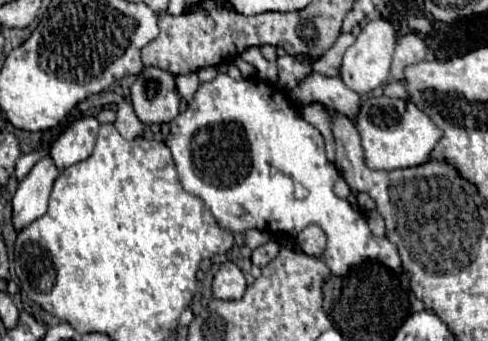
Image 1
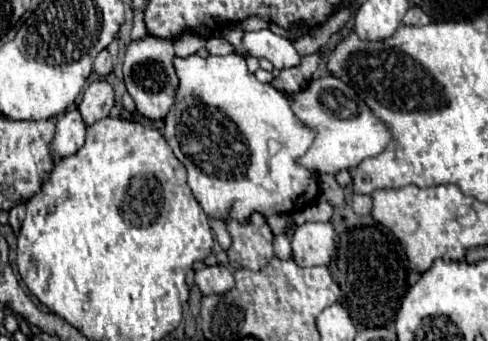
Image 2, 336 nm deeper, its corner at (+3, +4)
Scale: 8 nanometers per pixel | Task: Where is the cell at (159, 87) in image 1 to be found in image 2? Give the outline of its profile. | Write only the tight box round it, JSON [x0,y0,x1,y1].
[124,35,178,119]

